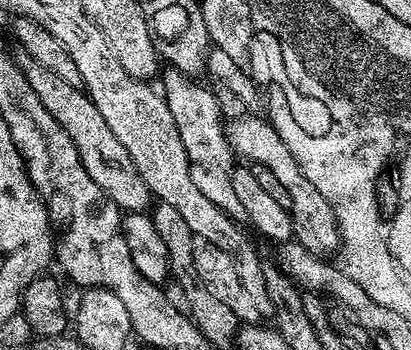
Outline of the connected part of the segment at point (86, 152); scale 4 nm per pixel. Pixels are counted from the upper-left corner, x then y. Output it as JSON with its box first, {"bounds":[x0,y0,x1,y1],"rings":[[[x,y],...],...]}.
{"bounds":[16,54,154,212],"rings":[[[17,54],[16,64],[20,66],[22,73],[26,73],[26,81],[30,81],[30,89],[38,93],[42,105],[50,109],[50,117],[54,117],[54,121],[58,121],[58,125],[62,125],[62,129],[70,133],[70,141],[74,141],[74,149],[78,151],[78,157],[82,161],[82,169],[90,173],[94,185],[98,185],[98,189],[102,189],[102,193],[106,193],[106,197],[110,197],[110,201],[114,201],[121,212],[147,212],[154,203],[152,191],[146,181],[142,181],[142,177],[134,169],[134,161],[130,161],[130,155],[119,144],[118,137],[114,137],[110,125],[106,125],[102,113],[98,113],[87,94],[80,87],[62,81],[58,73],[50,73],[50,69],[38,65],[34,57]]]}

